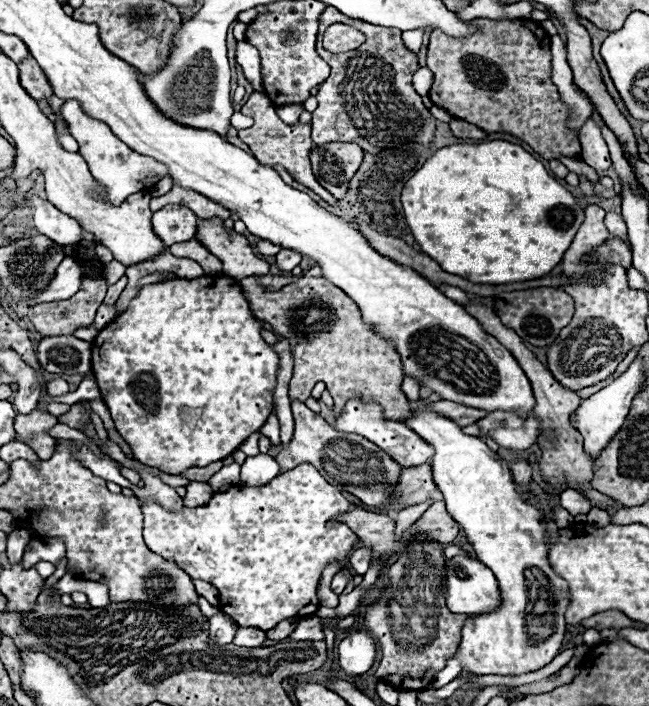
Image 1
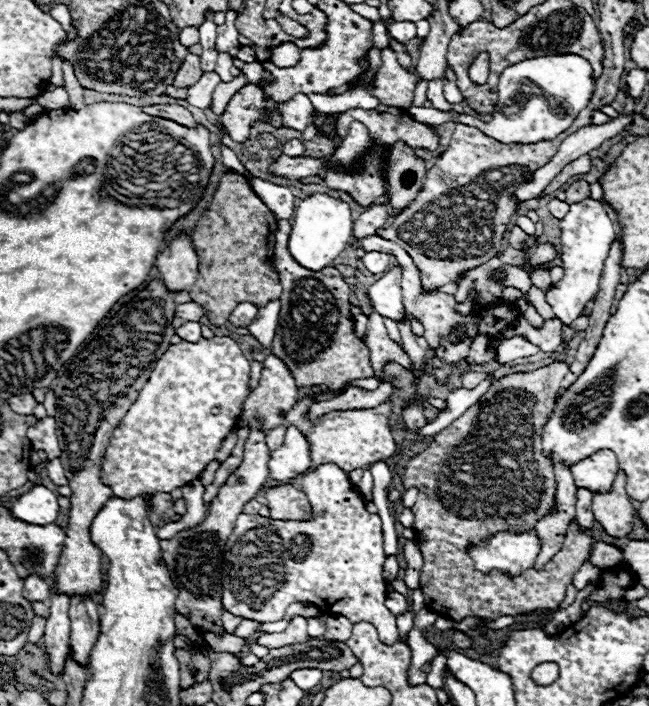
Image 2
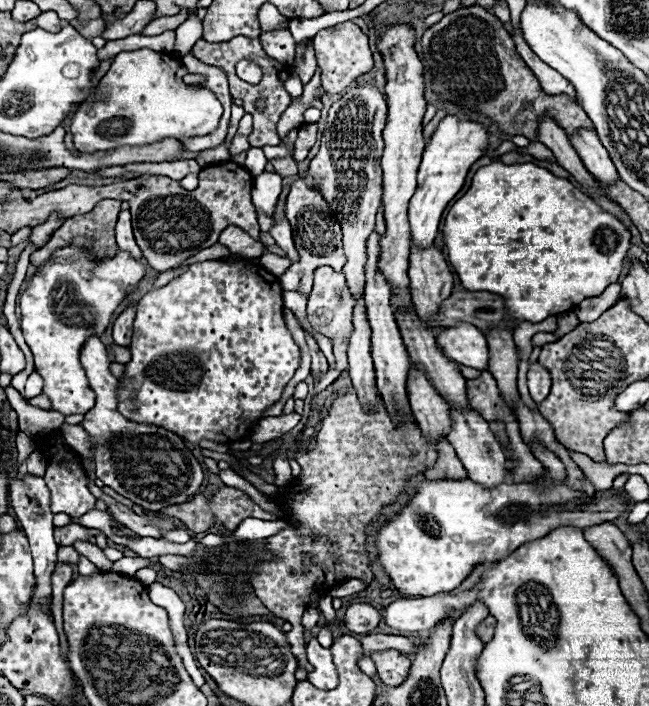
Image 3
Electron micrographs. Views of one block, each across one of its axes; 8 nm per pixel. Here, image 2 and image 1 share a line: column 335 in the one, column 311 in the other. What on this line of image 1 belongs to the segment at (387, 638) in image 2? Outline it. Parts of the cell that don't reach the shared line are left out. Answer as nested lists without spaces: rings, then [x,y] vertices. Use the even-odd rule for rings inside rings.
[[[298,464],[264,486],[232,486],[226,492],[216,492],[206,506],[184,508],[178,514],[162,510],[154,502],[142,502],[144,540],[152,552],[172,558],[194,580],[204,580],[218,588],[220,610],[232,616],[238,626],[252,626],[268,632],[286,618],[314,614],[320,606],[316,590],[324,568],[330,562],[348,564],[358,536],[344,524],[326,530],[326,520],[346,508],[350,508],[350,502],[338,488],[328,484],[312,464]]]

